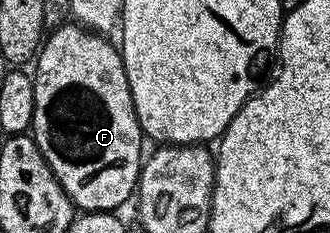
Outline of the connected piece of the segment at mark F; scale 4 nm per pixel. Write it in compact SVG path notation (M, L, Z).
M68 22L44 39L33 64L35 105L30 135L72 205L84 213L114 213L119 210L115 208L121 207L130 196L132 199L137 192L139 169L145 159L145 137L133 106L123 54L107 40L110 39L94 30Z

